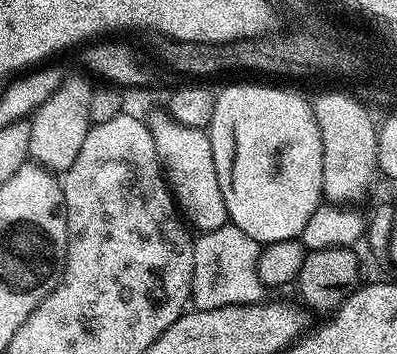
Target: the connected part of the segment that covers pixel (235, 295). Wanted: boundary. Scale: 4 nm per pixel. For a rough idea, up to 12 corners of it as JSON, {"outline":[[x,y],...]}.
{"outline":[[230,224],[195,241],[192,305],[260,301],[260,243]]}

